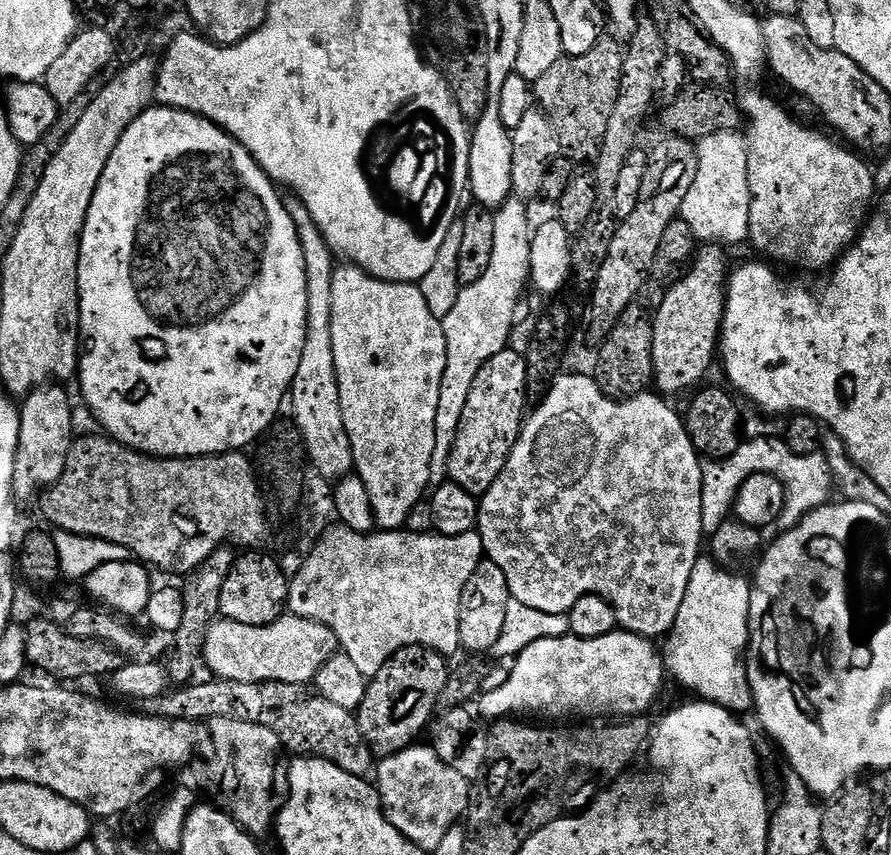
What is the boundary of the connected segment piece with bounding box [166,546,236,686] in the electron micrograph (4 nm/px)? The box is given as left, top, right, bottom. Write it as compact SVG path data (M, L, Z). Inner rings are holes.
M228 546L218 549L202 564L196 568L182 584L184 596L184 612L182 624L174 633L174 652L170 660L166 662L169 681L176 686L186 686L195 679L196 666L203 659L203 652L206 634L209 633L209 626L215 623L220 616L222 587L226 577L233 568L235 551Z

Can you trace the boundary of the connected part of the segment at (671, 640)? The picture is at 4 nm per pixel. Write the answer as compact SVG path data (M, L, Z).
M707 556L696 560L675 624L663 641L661 656L665 673L671 679L673 677L688 689L700 694L703 701L718 703L733 714L745 714L744 712L750 712L754 706L747 667L744 665L749 640L751 583L720 568L720 564L715 559L712 560Z

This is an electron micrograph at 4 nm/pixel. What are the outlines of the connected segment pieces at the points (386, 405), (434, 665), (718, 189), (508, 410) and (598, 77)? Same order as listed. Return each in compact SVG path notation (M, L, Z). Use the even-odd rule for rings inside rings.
M344 262L334 274L331 333L334 334L334 366L338 374L342 422L346 422L346 434L350 434L354 450L355 475L366 486L366 494L370 494L376 528L403 529L410 512L425 499L432 484L430 466L436 449L438 394L442 394L442 374L449 362L441 320L430 314L419 283L395 284L379 280L355 264Z
M415 644L398 650L398 654L391 656L386 666L382 666L382 670L378 670L378 674L369 679L366 698L362 698L362 706L356 712L356 721L362 730L364 741L370 746L373 757L383 758L398 754L413 747L423 732L425 735L426 729L437 715L440 695L448 681L449 671L449 661L441 652Z
M739 131L735 132L719 132L718 134L710 134L706 138L702 138L696 144L696 153L700 161L698 162L698 174L694 178L694 186L690 186L690 194L686 194L686 202L682 202L680 207L679 219L686 222L686 226L690 226L690 230L694 230L697 241L713 242L718 246L729 246L728 244L740 244L749 239L748 231L750 230L750 202L752 195L750 194L750 182L748 181L748 141Z
M505 350L484 363L474 378L470 398L466 398L462 422L458 422L458 434L448 459L447 479L451 483L462 486L462 490L477 498L488 493L498 474L502 474L520 436L526 419L524 403L529 400L528 362L523 355Z
M605 38L594 46L594 50L586 50L586 54L577 56L563 56L542 78L534 81L534 100L537 105L548 115L556 133L560 135L560 150L567 160L584 166L587 162L595 161L602 150L603 140L606 138L607 126L614 106L618 102L618 90L622 82L622 70L624 69L625 49L622 44L611 38Z

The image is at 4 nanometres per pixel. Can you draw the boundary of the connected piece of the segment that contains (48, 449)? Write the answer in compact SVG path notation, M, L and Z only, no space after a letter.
M49 382L35 388L33 392L23 397L19 405L20 410L20 454L18 471L18 484L23 488L47 489L58 482L68 461L68 452L72 449L74 435L72 436L72 400L68 397L67 387L56 382Z

